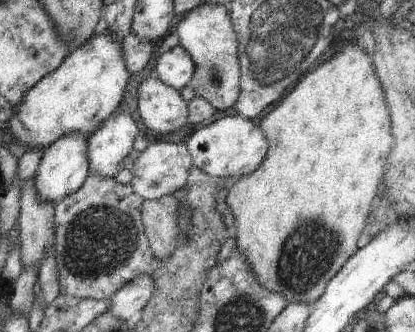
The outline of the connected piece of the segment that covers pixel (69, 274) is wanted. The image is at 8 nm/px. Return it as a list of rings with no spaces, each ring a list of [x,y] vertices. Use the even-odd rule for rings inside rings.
[[[89,175],[77,192],[66,196],[54,206],[56,238],[54,252],[58,268],[60,294],[76,299],[100,301],[112,297],[128,282],[145,273],[152,273],[157,260],[151,252],[140,215],[143,200],[132,186],[119,184],[114,178]]]

